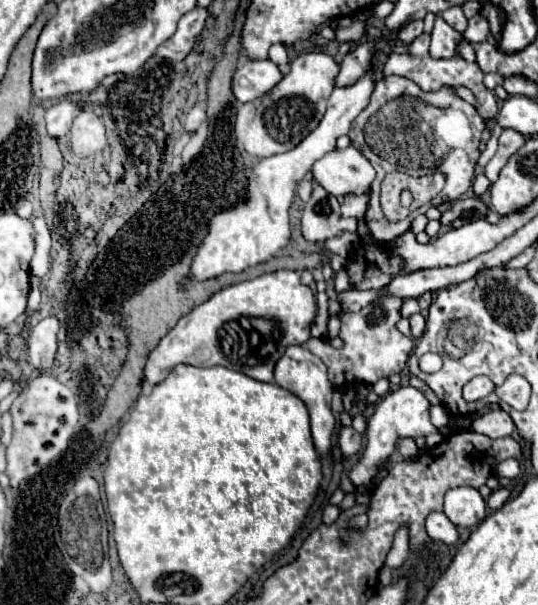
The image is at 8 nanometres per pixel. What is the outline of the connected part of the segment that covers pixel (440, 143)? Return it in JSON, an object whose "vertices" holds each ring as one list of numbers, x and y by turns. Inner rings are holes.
{"vertices":[[383,76,379,80,379,88,375,88,371,96,369,106,355,118,353,128,349,132,351,146,355,146,377,170,377,178,371,184,369,208,364,217,373,238,377,238,379,242,391,242,395,236,407,232,411,220,417,216,417,212,413,212,405,220,397,220,397,222,391,222,383,216,379,196,381,196,381,180,387,174,387,162,391,162,397,168,407,170,407,174,411,176,423,176,435,170,445,172,447,184,441,190,441,194,437,194,431,200,431,206,453,202,461,194,465,194,473,184,475,164,479,158,479,140,481,140,483,128,485,128,485,122,479,116,479,112,465,100,457,98,451,88,441,88,439,92,421,92,419,86,407,78],[435,104,459,104,459,108,451,108,451,106,439,108]]}

